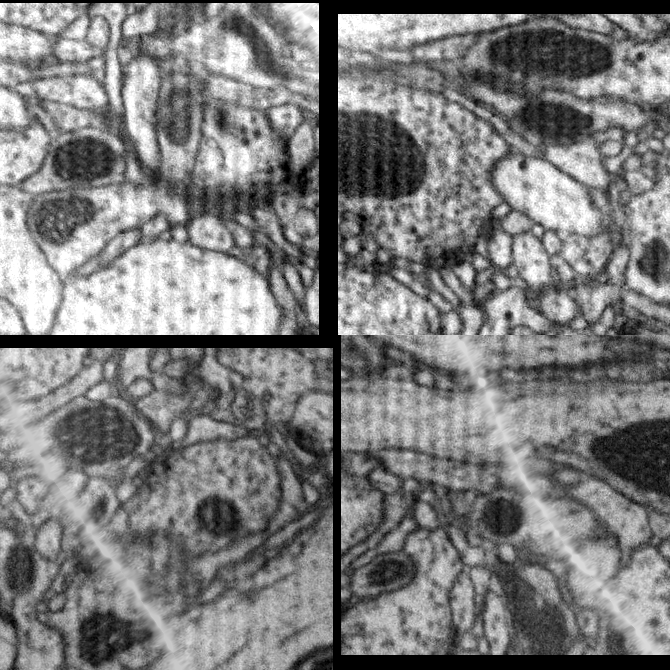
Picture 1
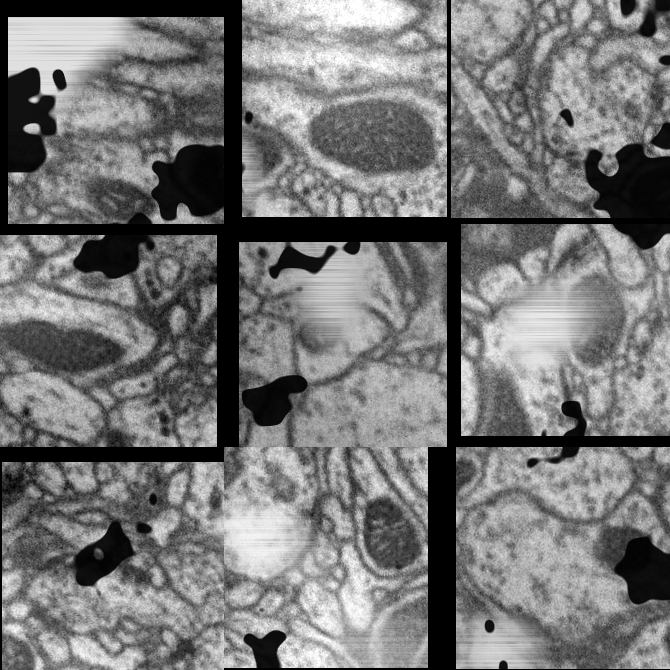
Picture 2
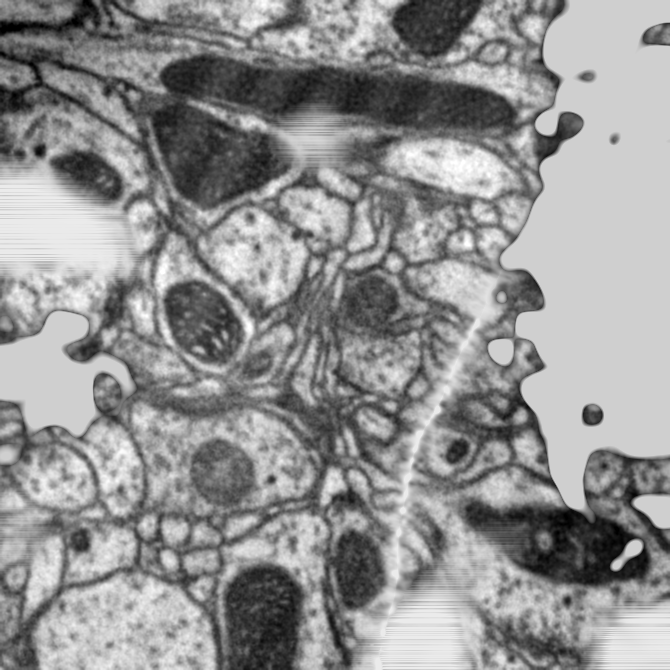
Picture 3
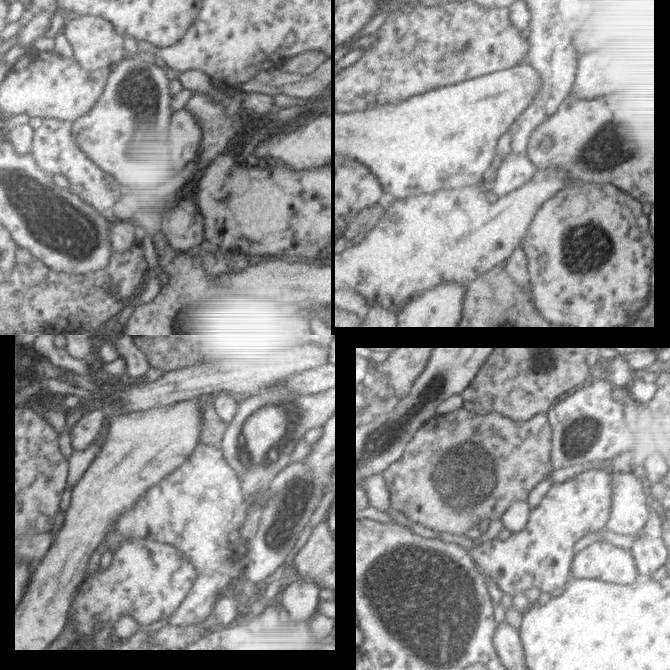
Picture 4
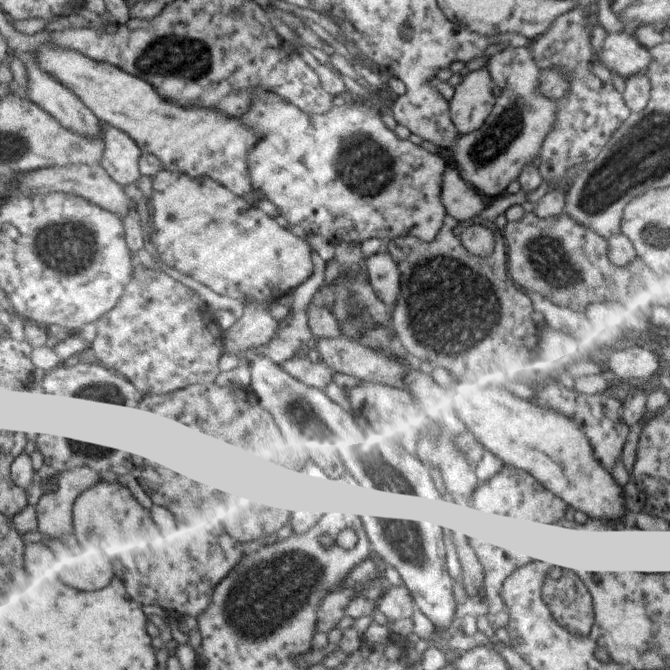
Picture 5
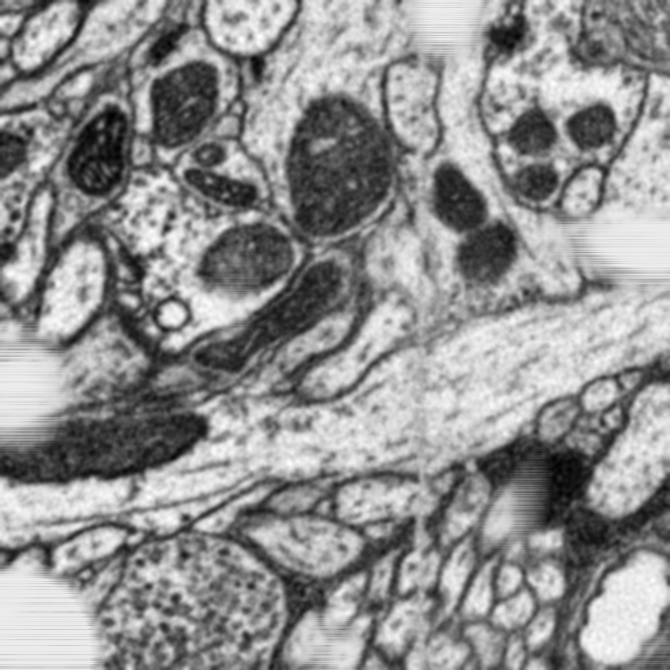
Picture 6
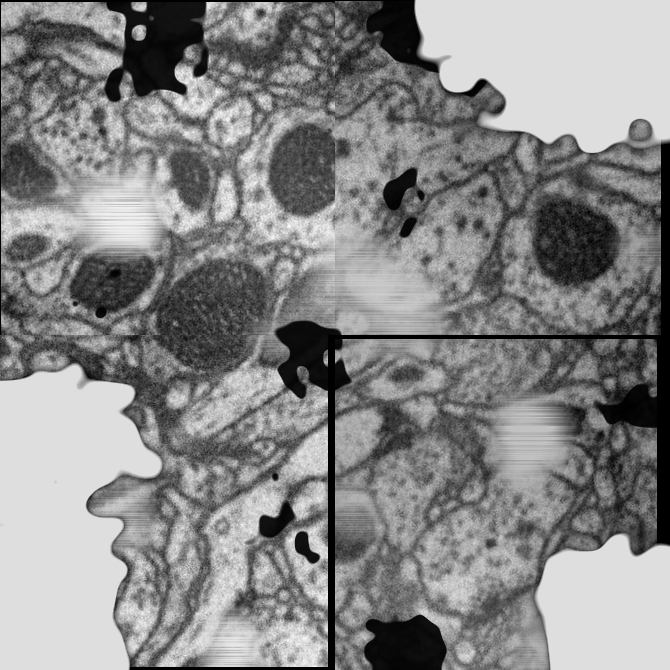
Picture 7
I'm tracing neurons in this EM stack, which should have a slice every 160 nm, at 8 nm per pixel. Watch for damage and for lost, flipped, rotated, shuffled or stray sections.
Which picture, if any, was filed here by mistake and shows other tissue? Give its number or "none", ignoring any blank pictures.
6

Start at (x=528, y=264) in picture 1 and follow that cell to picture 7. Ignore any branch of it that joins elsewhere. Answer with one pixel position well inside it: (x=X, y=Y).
(x=193, y=94)

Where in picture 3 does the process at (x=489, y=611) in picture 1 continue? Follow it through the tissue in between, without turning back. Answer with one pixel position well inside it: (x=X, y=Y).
(x=141, y=220)

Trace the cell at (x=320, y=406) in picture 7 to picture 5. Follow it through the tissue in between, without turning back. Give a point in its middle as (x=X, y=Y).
(x=392, y=419)

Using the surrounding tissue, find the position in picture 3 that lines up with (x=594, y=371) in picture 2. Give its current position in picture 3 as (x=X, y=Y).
(x=355, y=612)

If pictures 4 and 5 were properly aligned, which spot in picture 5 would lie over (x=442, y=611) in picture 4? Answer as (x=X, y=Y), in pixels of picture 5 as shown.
(x=253, y=614)

